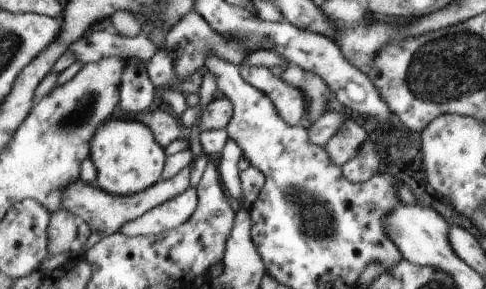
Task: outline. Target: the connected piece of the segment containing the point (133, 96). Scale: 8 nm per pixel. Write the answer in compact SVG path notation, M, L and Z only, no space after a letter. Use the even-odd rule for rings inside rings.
M138 58L128 59L121 86L120 109L133 114L147 112L157 96L156 88L143 61Z

